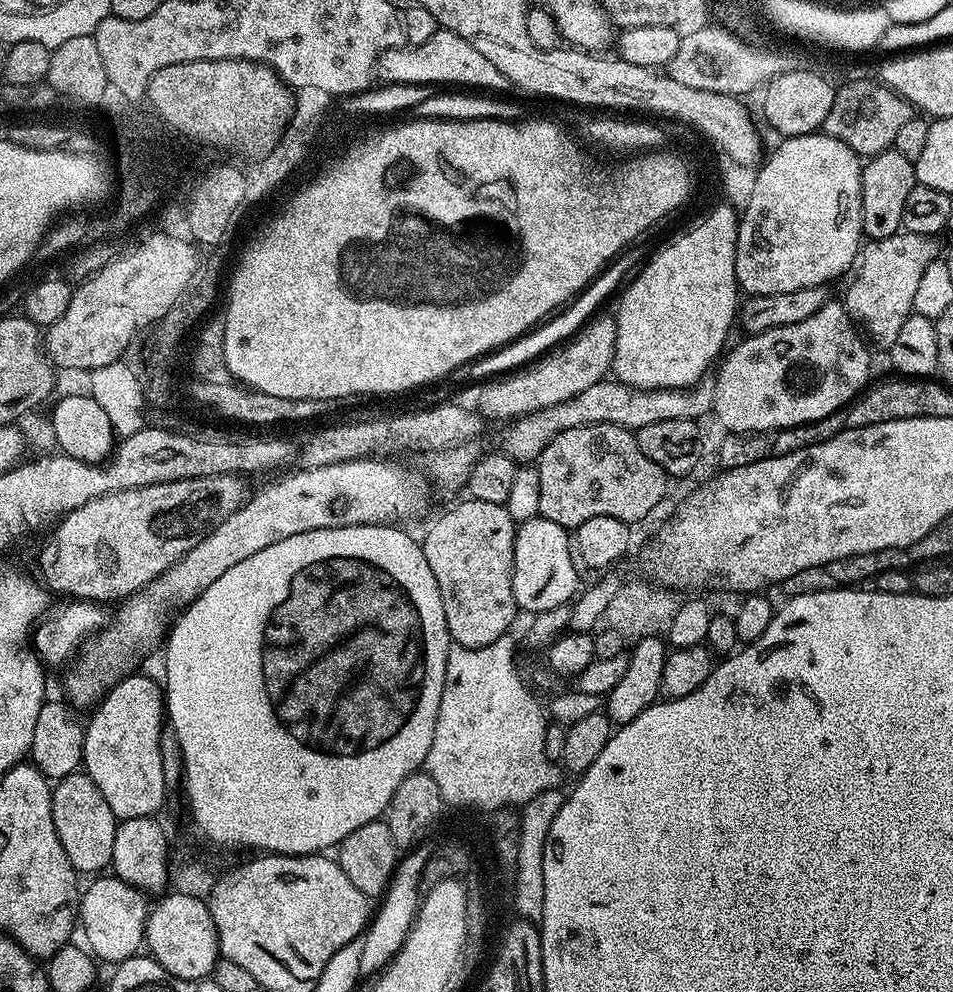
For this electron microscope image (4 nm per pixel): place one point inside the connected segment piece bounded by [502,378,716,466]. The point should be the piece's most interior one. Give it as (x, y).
(616, 403)

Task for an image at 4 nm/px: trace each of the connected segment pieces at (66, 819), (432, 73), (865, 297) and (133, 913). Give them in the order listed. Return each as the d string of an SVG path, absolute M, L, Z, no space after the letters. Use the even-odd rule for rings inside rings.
M74 771L52 784L51 812L58 842L62 842L66 858L70 858L77 873L103 873L112 863L118 817L102 798L102 790L83 771Z
M438 30L429 40L421 44L410 44L407 48L391 48L380 53L378 69L384 80L392 80L393 85L407 84L437 86L436 84L469 84L472 90L509 87L508 79L502 75L466 38L447 30Z
M901 231L888 238L867 241L860 251L854 273L854 280L851 282L844 298L844 305L848 315L855 323L863 326L870 332L875 342L889 349L898 333L905 325L906 318L913 315L913 300L915 291L918 290L918 283L925 273L927 266L937 257L936 242L927 236L916 235L913 232Z
M104 874L93 880L86 892L81 893L78 902L80 930L84 932L85 945L93 957L102 962L117 964L137 955L143 947L150 912L146 906L147 897L139 889L112 874Z

